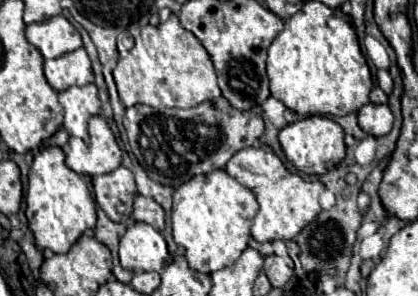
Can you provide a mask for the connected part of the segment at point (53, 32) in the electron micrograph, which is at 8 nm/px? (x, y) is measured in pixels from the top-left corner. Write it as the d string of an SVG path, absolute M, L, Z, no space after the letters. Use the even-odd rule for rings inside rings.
M53 16L45 22L29 24L25 36L45 58L57 58L83 46L79 32L63 16Z

